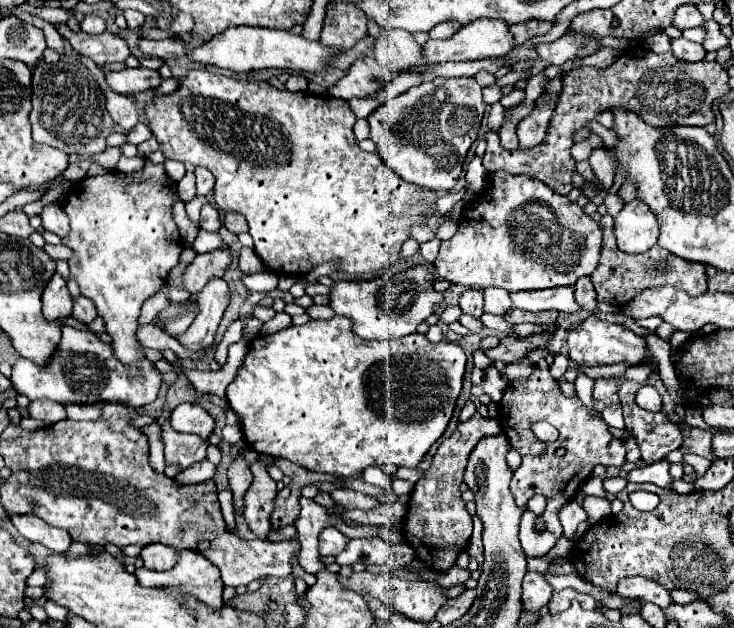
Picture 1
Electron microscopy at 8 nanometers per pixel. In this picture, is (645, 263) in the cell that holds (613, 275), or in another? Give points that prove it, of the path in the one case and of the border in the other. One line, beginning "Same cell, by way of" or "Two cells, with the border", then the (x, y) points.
Same cell, by way of (622, 268)

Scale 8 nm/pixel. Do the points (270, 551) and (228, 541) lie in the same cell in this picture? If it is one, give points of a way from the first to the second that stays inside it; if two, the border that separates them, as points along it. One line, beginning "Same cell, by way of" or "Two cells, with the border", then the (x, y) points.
Same cell, by way of (261, 560)

